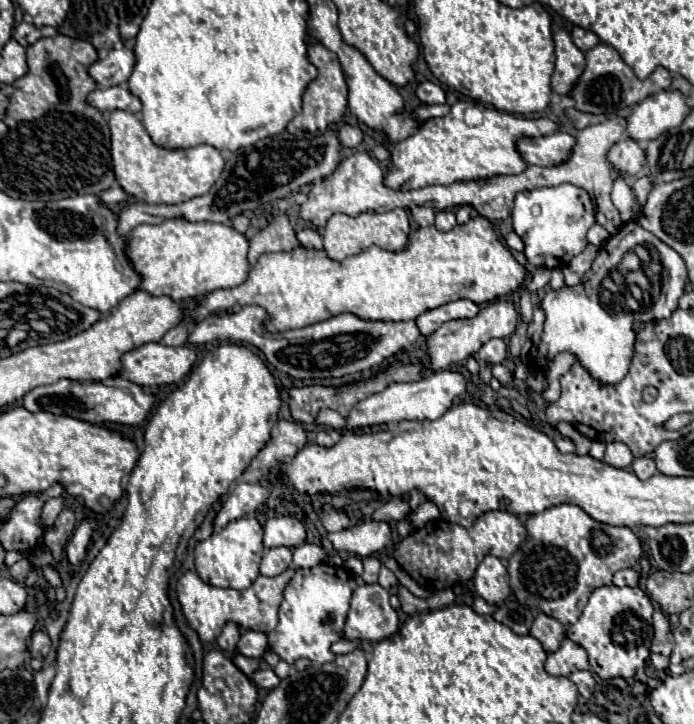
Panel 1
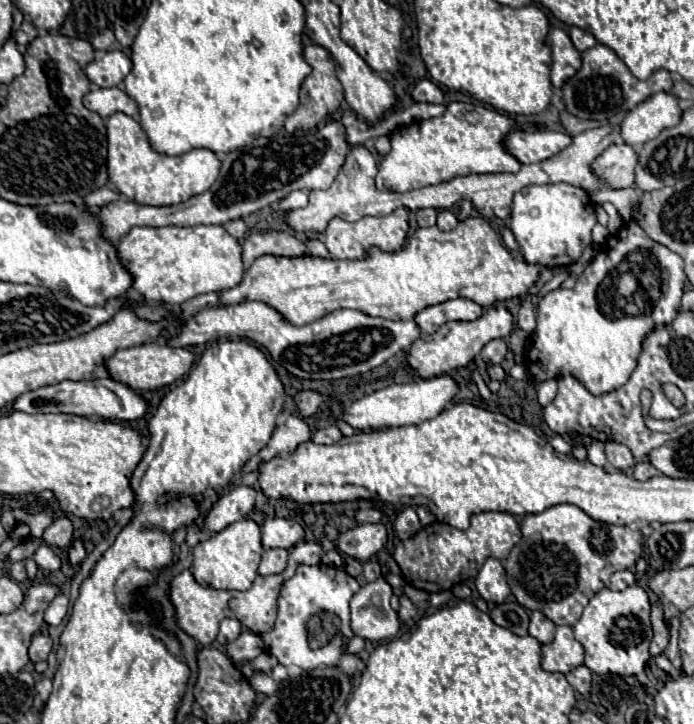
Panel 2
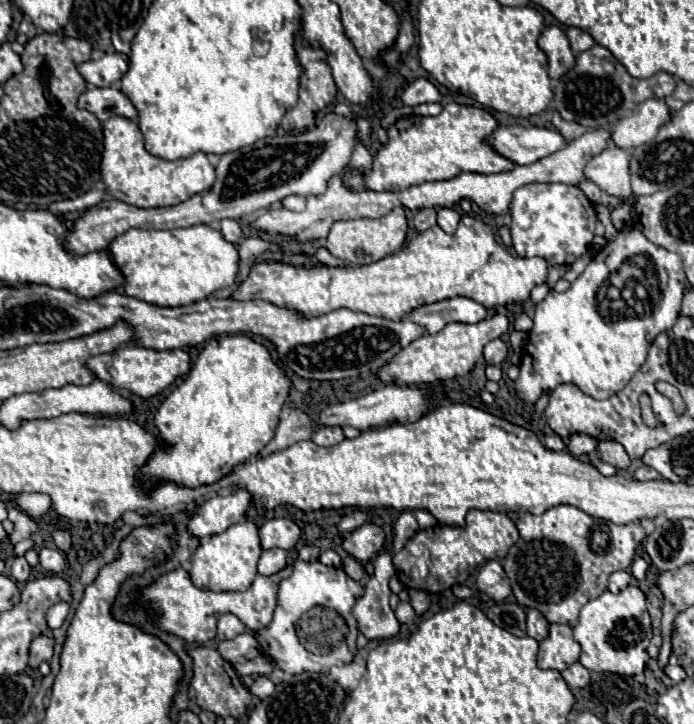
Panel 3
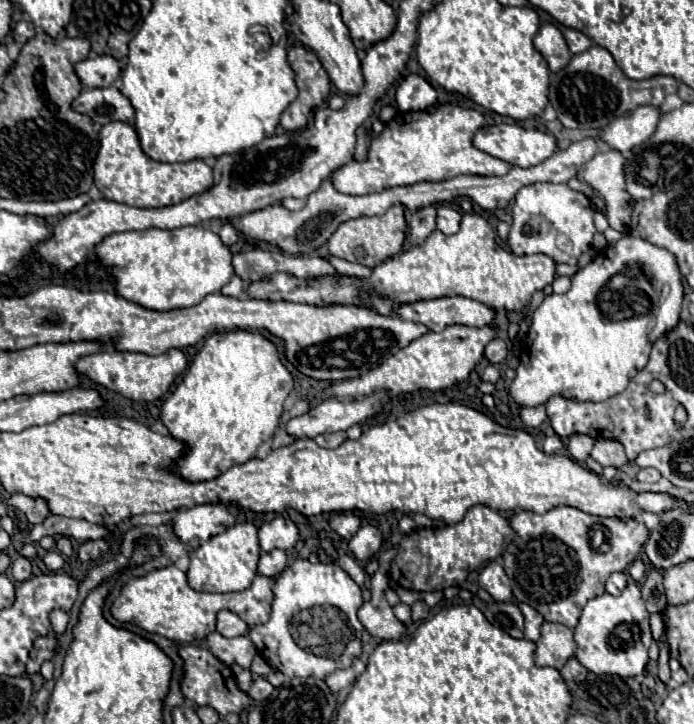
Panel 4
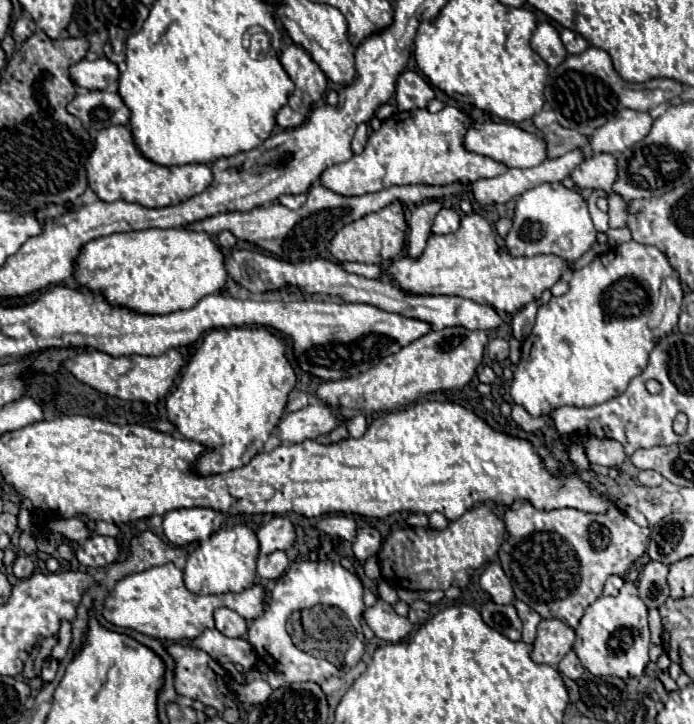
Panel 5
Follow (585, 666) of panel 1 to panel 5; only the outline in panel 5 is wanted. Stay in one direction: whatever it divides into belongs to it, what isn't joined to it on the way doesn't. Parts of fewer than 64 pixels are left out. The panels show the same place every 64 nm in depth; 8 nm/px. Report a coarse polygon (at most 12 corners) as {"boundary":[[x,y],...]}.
{"boundary":[[542,620],[532,650],[536,664],[558,666],[572,650],[574,630]]}

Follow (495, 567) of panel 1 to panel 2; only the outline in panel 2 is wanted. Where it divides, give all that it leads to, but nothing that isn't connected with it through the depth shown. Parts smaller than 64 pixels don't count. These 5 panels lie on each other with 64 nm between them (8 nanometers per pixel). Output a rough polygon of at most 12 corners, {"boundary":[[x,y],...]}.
{"boundary":[[488,558],[476,576],[484,600],[508,598],[506,572],[500,560]]}

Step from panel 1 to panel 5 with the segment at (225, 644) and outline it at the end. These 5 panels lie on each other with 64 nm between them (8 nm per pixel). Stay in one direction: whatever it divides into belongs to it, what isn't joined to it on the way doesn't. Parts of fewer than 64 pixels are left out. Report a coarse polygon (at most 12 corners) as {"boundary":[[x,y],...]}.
{"boundary":[[230,608],[214,612],[216,630],[228,638],[244,638],[246,620]]}

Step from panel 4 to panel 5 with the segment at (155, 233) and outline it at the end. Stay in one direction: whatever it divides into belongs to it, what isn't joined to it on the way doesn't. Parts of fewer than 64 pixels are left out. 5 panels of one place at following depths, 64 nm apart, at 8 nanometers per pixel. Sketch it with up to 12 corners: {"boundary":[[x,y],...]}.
{"boundary":[[138,230],[88,242],[76,280],[142,314],[222,292],[206,232]]}

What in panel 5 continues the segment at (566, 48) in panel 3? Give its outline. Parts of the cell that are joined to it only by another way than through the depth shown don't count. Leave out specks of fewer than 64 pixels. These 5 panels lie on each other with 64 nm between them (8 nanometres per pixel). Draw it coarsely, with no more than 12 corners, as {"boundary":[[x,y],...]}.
{"boundary":[[538,24],[532,50],[550,64],[560,66],[568,56],[552,24]]}

